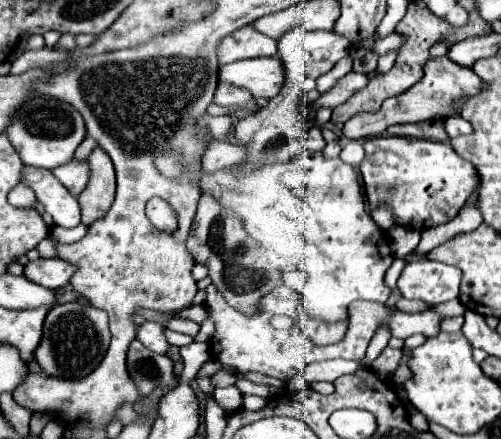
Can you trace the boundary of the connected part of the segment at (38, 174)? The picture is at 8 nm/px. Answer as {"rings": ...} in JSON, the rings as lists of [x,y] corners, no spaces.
{"rings":[[[22,167],[20,183],[30,187],[36,193],[36,199],[42,203],[44,211],[54,219],[60,227],[76,227],[80,225],[80,207],[78,201],[54,179],[48,169],[38,167]]]}

